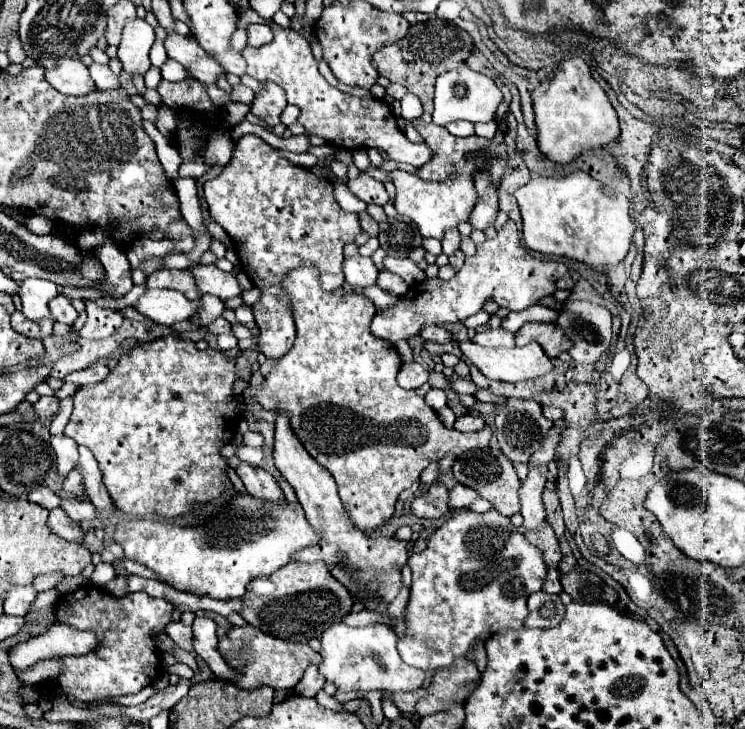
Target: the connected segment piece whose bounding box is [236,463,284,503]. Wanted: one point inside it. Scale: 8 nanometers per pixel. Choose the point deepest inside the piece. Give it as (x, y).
(260, 483)

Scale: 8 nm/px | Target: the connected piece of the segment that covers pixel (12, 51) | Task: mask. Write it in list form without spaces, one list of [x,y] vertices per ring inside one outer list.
[[[14,33],[12,39],[10,39],[10,43],[8,43],[8,55],[10,55],[12,63],[24,63],[24,59],[26,59],[26,53],[22,49],[22,43],[20,43],[18,33]]]

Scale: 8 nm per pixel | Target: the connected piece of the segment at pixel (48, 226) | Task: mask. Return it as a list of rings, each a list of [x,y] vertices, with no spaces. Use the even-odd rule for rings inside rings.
[[[34,215],[34,217],[30,217],[28,219],[28,229],[32,231],[32,233],[38,233],[38,235],[46,235],[46,233],[50,233],[52,231],[52,221],[50,219],[46,219],[46,217],[42,217],[42,215]]]

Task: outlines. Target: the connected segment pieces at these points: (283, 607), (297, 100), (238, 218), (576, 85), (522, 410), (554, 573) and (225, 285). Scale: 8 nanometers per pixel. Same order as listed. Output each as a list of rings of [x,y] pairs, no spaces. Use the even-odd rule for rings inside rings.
[[[292,561],[284,567],[280,567],[278,571],[274,571],[272,575],[268,577],[260,577],[260,579],[254,579],[252,583],[248,583],[246,587],[246,595],[242,597],[242,609],[240,609],[240,615],[242,619],[272,635],[272,637],[278,637],[278,639],[284,639],[284,641],[308,641],[312,637],[320,639],[322,631],[334,623],[340,623],[344,619],[344,615],[350,613],[352,609],[352,597],[348,593],[348,589],[344,585],[340,585],[328,571],[328,567],[324,563],[300,563],[300,561]]]
[[[248,25],[248,45],[242,55],[248,63],[248,75],[258,81],[274,81],[286,91],[288,103],[300,107],[298,123],[304,127],[306,137],[322,137],[326,143],[334,147],[346,147],[348,151],[354,149],[382,149],[388,157],[410,163],[414,167],[422,167],[432,159],[432,149],[426,145],[410,143],[406,135],[400,131],[396,117],[390,105],[376,97],[352,97],[348,93],[338,91],[332,87],[318,71],[318,63],[312,57],[310,45],[300,31],[282,29],[278,25]],[[274,31],[274,41],[272,41]],[[258,47],[258,49],[254,49]]]
[[[254,135],[242,137],[238,141],[236,157],[224,167],[224,171],[216,179],[210,179],[204,183],[204,197],[206,197],[212,219],[232,237],[242,269],[248,273],[254,287],[258,287],[262,293],[260,299],[252,305],[252,311],[254,311],[256,325],[260,329],[258,349],[268,359],[280,359],[284,353],[292,349],[292,343],[296,339],[296,329],[294,329],[292,313],[288,307],[288,299],[276,297],[276,293],[280,295],[280,281],[290,269],[298,267],[302,261],[310,261],[318,267],[320,277],[322,277],[322,287],[326,291],[336,291],[344,285],[342,247],[354,241],[354,237],[362,229],[358,223],[358,215],[342,211],[332,191],[334,191],[332,183],[314,175],[310,169],[288,163],[276,153],[276,149],[272,149],[260,137],[254,137]]]
[[[574,57],[564,61],[558,71],[546,77],[534,91],[532,103],[538,127],[538,147],[554,163],[570,163],[586,149],[596,149],[618,139],[618,117],[604,89],[590,75],[584,59]]]
[[[506,399],[494,417],[494,427],[502,453],[510,461],[528,463],[530,455],[540,449],[540,441],[552,421],[542,415],[542,407],[536,401]]]
[[[548,569],[546,575],[546,583],[542,587],[546,593],[560,593],[562,585],[560,585],[560,577],[558,577],[558,569]]]
[[[194,265],[190,267],[190,273],[196,279],[196,287],[200,293],[212,293],[220,299],[238,297],[242,293],[242,287],[234,273],[224,273],[214,265]]]

